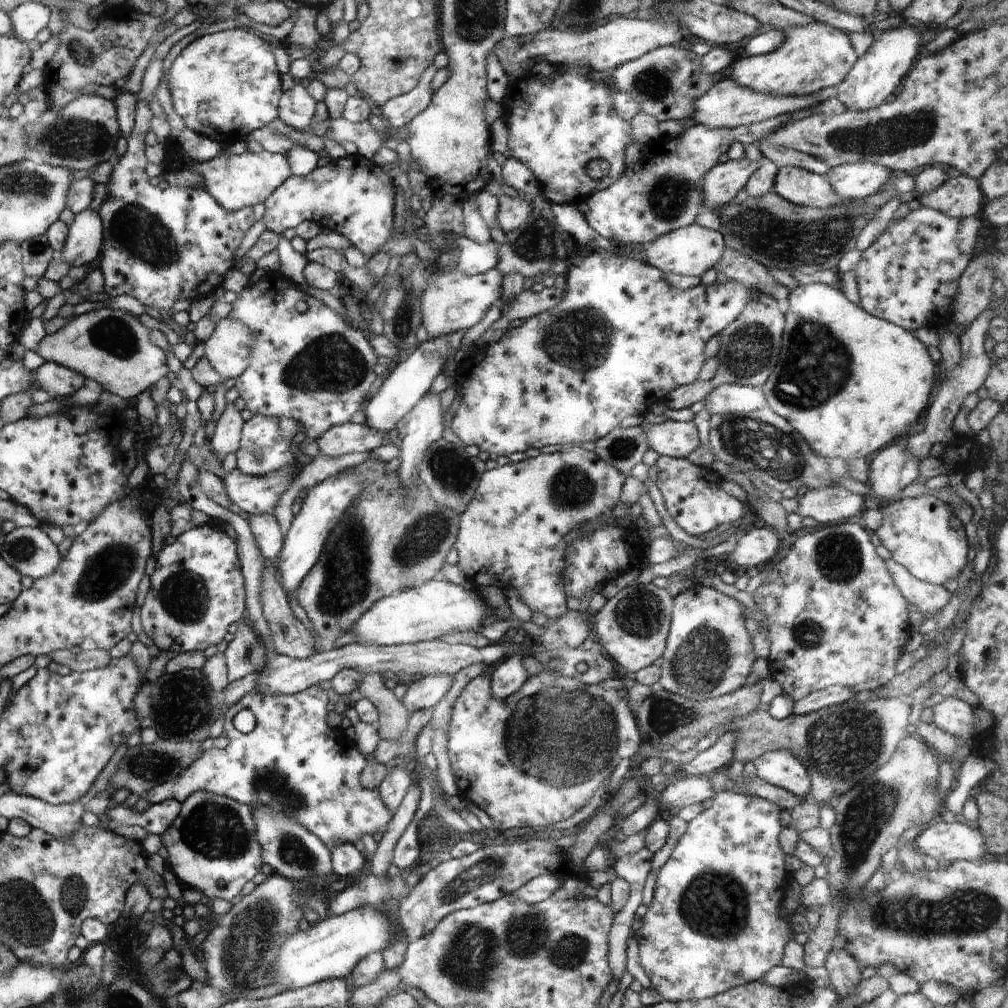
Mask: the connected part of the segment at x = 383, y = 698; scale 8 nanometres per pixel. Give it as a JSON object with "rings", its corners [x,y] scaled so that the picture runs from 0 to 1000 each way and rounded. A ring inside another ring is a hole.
{"rings":[[[365,667],[359,671],[355,681],[359,693],[367,694],[375,704],[376,714],[373,719],[375,728],[380,734],[395,734],[403,728],[403,718],[407,708],[404,707],[399,695],[382,681],[380,671]]]}

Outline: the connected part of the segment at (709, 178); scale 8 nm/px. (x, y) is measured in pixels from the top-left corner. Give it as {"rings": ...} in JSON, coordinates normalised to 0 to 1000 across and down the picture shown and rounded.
{"rings":[[[739,156],[708,165],[696,179],[699,206],[709,209],[728,201],[730,192],[739,188],[746,171],[755,163],[756,159],[746,161]]]}

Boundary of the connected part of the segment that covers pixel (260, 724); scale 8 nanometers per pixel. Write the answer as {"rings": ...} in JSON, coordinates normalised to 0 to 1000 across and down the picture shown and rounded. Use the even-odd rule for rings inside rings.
{"rings":[[[315,680],[284,690],[260,690],[249,686],[222,705],[220,730],[227,732],[226,740],[220,744],[211,742],[200,747],[187,762],[181,764],[180,770],[153,780],[144,788],[145,794],[149,799],[169,793],[181,797],[196,785],[224,790],[246,799],[250,805],[252,802],[268,802],[272,810],[292,810],[292,813],[296,813],[300,821],[310,825],[325,843],[338,835],[351,837],[362,827],[370,829],[373,825],[379,825],[381,829],[390,812],[390,805],[379,796],[373,782],[363,782],[359,778],[358,766],[364,760],[364,756],[350,734],[342,732],[335,723],[324,720],[325,697],[323,685]],[[239,703],[250,705],[254,711],[254,722],[247,728],[239,728],[231,720],[232,710]]]}

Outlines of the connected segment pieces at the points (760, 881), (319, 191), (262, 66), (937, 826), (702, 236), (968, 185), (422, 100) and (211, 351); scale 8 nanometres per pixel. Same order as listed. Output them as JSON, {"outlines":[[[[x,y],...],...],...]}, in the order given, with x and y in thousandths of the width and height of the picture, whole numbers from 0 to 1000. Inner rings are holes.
{"outlines":[[[[717,785],[708,789],[706,800],[694,806],[683,817],[683,823],[679,825],[675,834],[671,837],[665,851],[661,857],[653,864],[651,881],[649,881],[649,891],[643,897],[643,905],[637,911],[637,920],[628,930],[633,935],[635,944],[635,957],[639,960],[641,968],[645,971],[647,979],[657,993],[676,994],[676,993],[692,993],[706,988],[711,988],[724,980],[733,977],[743,976],[756,972],[764,960],[772,958],[776,954],[778,940],[788,929],[782,912],[775,911],[773,904],[777,899],[780,883],[783,879],[784,868],[780,864],[779,846],[777,845],[773,827],[778,822],[775,817],[775,803],[762,794],[750,791],[749,789],[731,788],[728,785]]],[[[334,151],[332,156],[320,160],[304,175],[288,175],[262,198],[260,216],[264,227],[280,232],[301,219],[312,219],[318,226],[343,234],[356,250],[365,256],[373,253],[386,237],[391,225],[391,194],[393,184],[383,172],[367,158]]],[[[239,28],[204,34],[187,44],[171,63],[167,85],[173,111],[183,119],[185,126],[212,139],[220,147],[243,141],[248,131],[264,126],[276,117],[275,108],[281,91],[271,46],[254,36],[250,30]]],[[[929,813],[908,832],[914,849],[924,849],[931,855],[944,853],[968,854],[979,850],[976,829],[966,816],[938,815]]],[[[690,221],[665,230],[649,238],[648,241],[637,243],[630,253],[644,264],[653,266],[656,270],[696,275],[702,268],[708,266],[718,252],[720,246],[716,232],[713,229],[697,226]]],[[[957,173],[938,178],[931,187],[910,196],[915,205],[931,208],[947,216],[972,214],[976,204],[976,194],[971,178]]],[[[429,63],[418,74],[415,84],[410,89],[385,99],[376,108],[373,108],[387,126],[389,132],[396,132],[399,127],[405,124],[405,121],[408,121],[428,103],[431,93],[428,82],[434,70],[434,66]]],[[[220,315],[202,340],[202,355],[221,377],[236,375],[248,361],[250,329],[234,317]]]]}

